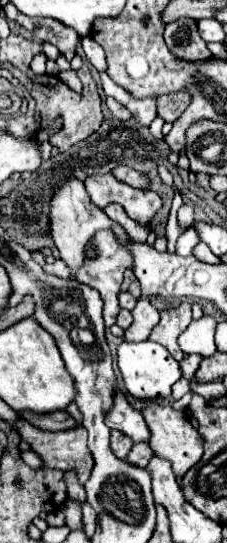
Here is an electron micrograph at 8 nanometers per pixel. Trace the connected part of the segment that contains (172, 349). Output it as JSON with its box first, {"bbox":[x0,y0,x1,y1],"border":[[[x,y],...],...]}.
{"bbox":[149,302,191,362],"border":[[[183,302],[177,308],[163,310],[161,320],[153,328],[149,340],[165,346],[169,350],[169,354],[179,362],[179,360],[183,360],[183,352],[177,344],[177,336],[189,326],[189,322],[191,322],[191,304],[189,302]]]}

